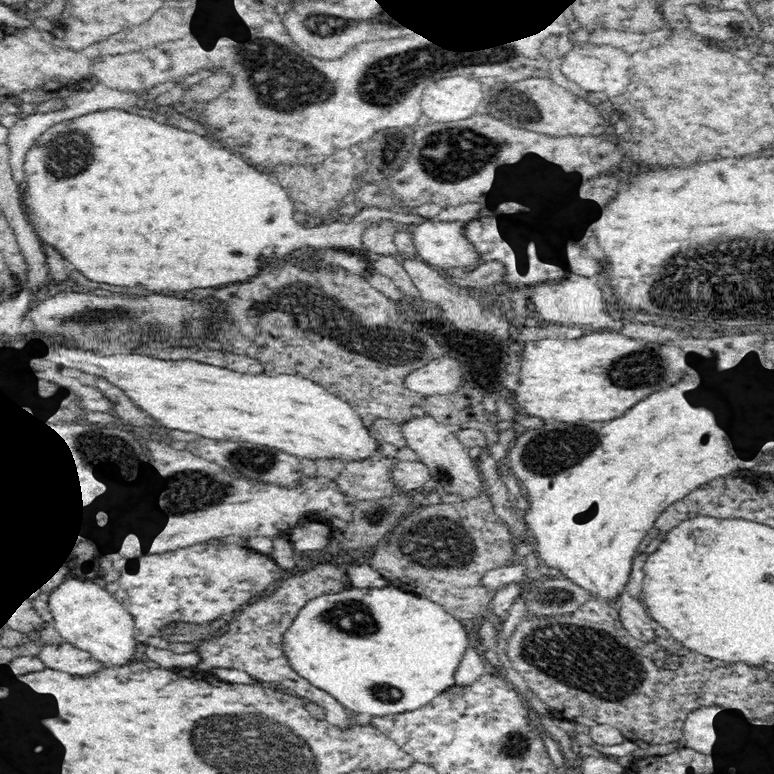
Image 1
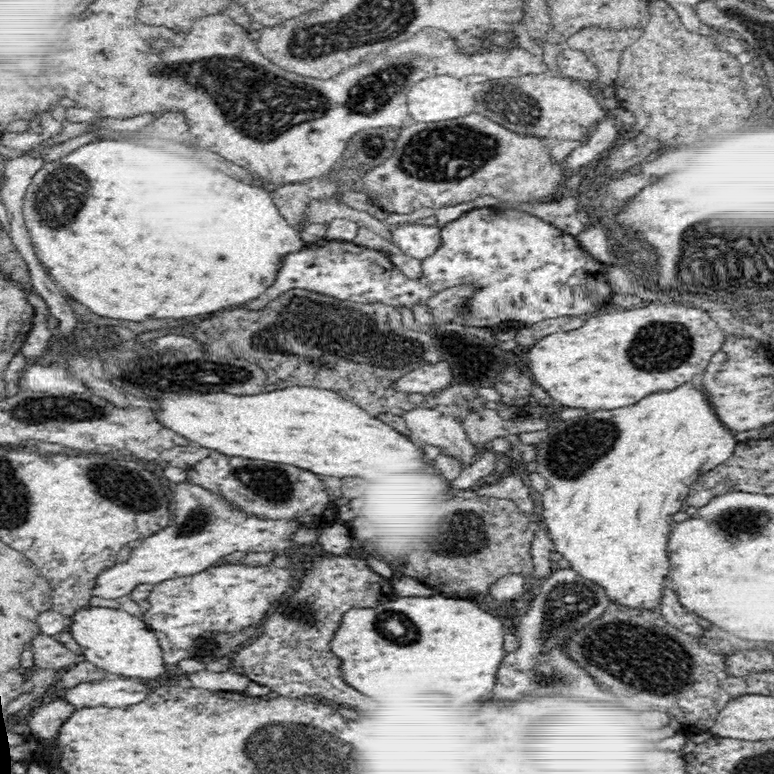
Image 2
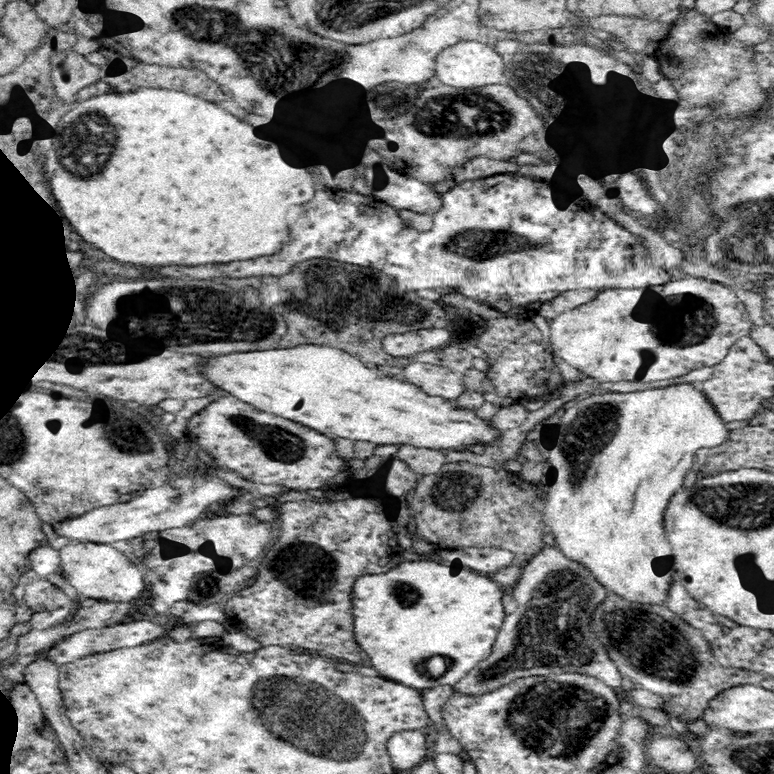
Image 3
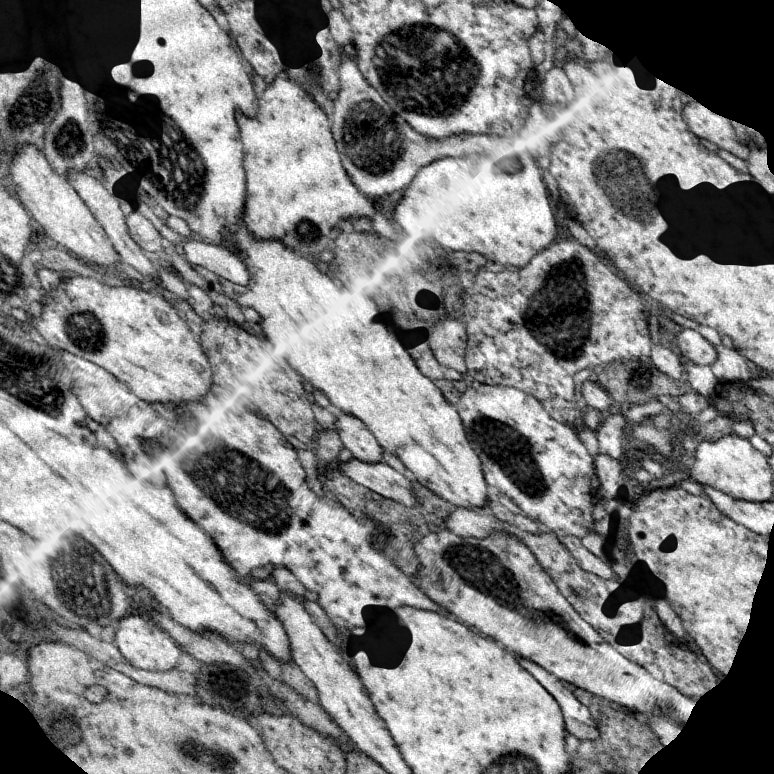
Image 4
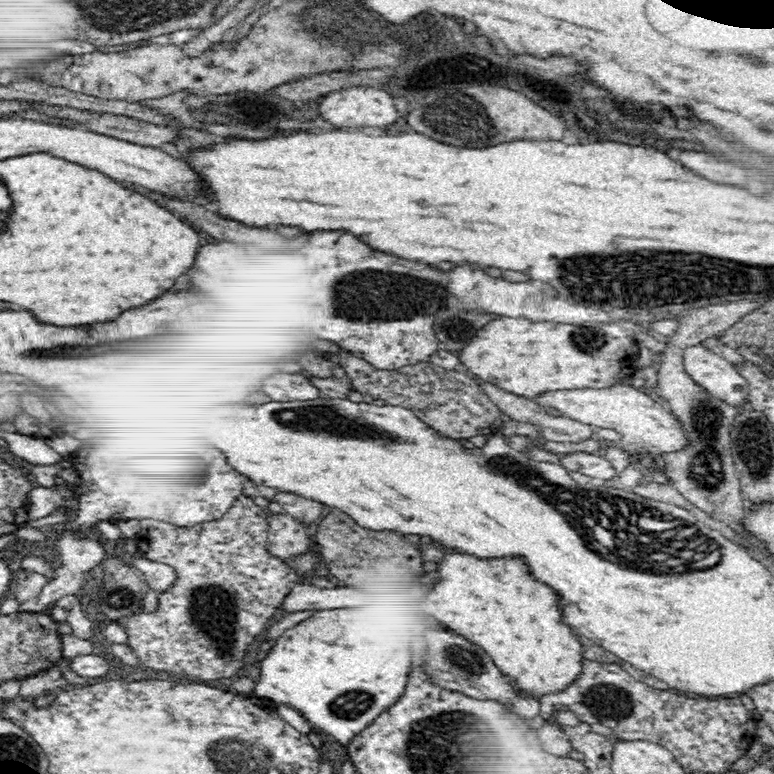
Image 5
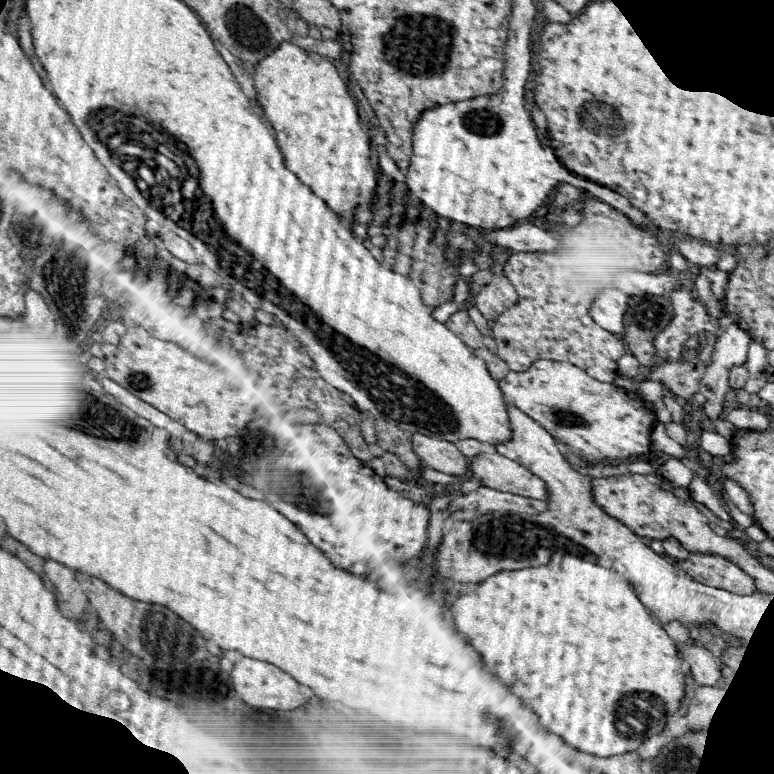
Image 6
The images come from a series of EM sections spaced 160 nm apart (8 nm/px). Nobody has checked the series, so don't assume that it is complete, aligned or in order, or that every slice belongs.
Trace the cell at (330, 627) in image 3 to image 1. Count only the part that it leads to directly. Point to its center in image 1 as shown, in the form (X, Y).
(253, 643)

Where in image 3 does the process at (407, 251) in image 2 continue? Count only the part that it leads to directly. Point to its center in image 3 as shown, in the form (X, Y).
(400, 191)

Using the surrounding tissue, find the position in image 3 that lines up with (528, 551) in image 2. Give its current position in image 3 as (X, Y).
(532, 522)

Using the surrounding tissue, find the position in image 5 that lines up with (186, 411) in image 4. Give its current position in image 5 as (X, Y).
(463, 338)

